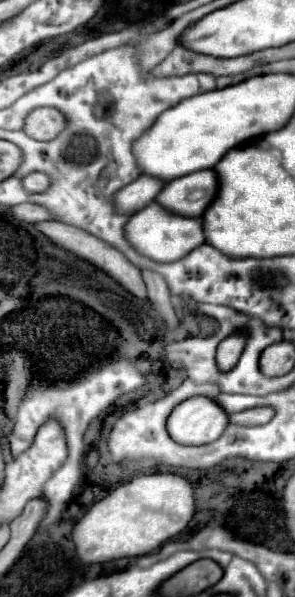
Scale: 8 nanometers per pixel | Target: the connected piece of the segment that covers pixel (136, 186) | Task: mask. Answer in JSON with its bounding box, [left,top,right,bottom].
[116,175,166,213]

